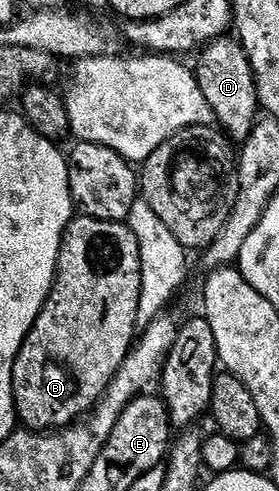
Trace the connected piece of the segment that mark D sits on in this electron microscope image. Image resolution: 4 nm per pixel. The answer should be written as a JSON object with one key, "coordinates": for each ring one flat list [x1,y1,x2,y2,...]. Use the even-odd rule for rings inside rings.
{"coordinates":[[221,37,203,48,198,58,200,60,197,61,196,67,194,66,194,74,219,130,232,141,248,139,256,127,262,108,256,92,256,78,243,45,235,38]]}

